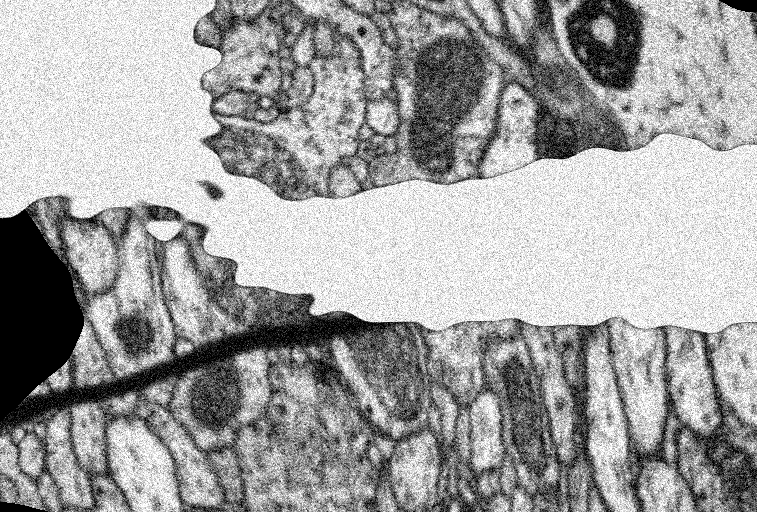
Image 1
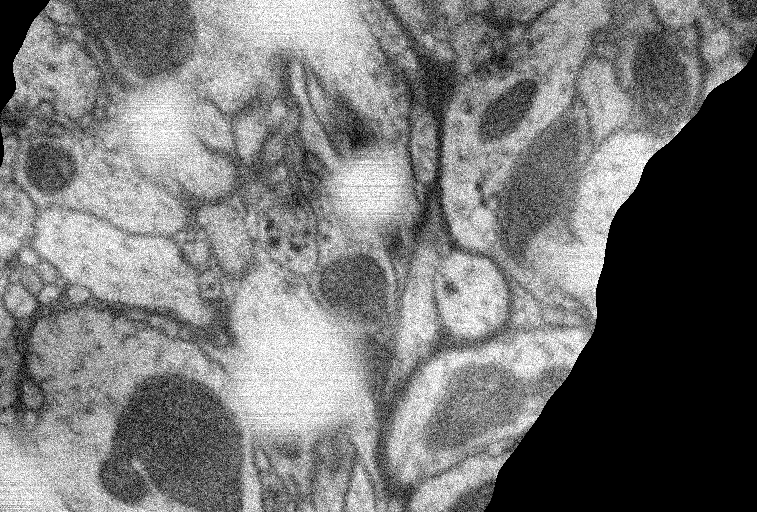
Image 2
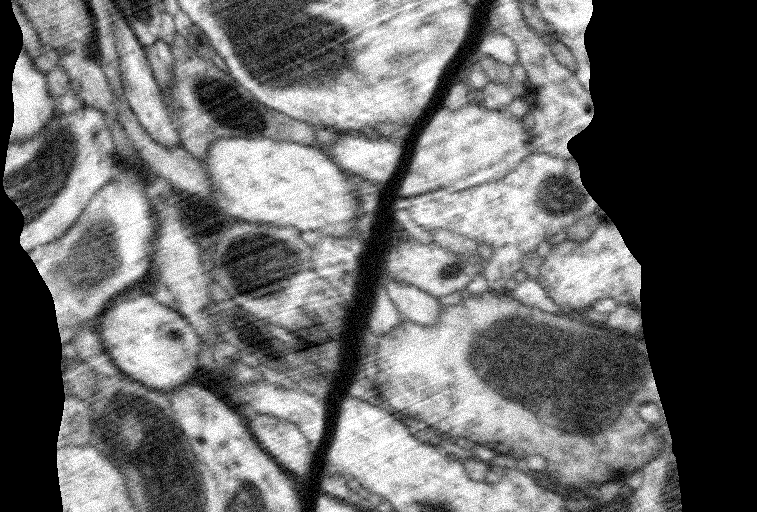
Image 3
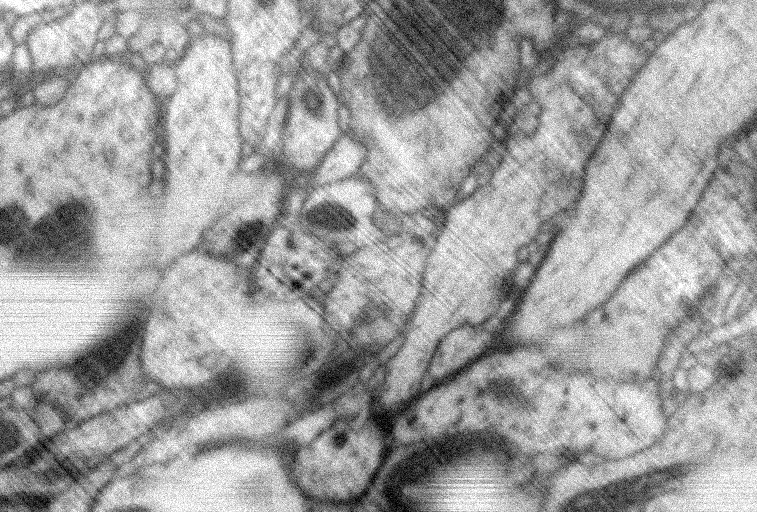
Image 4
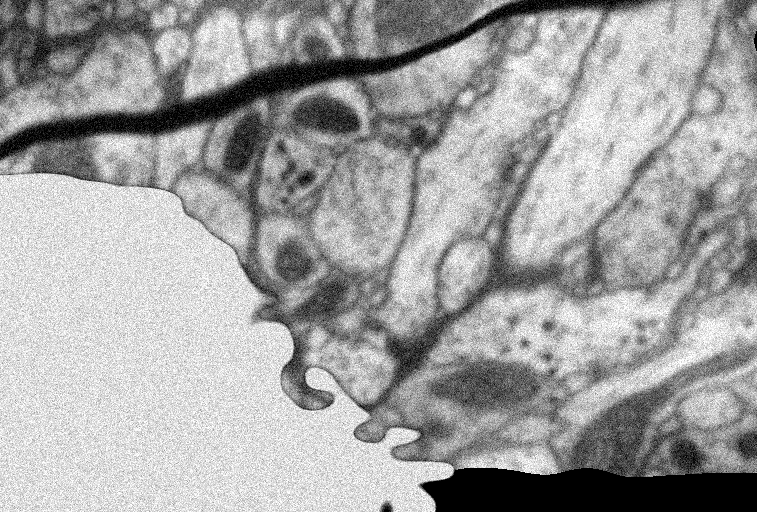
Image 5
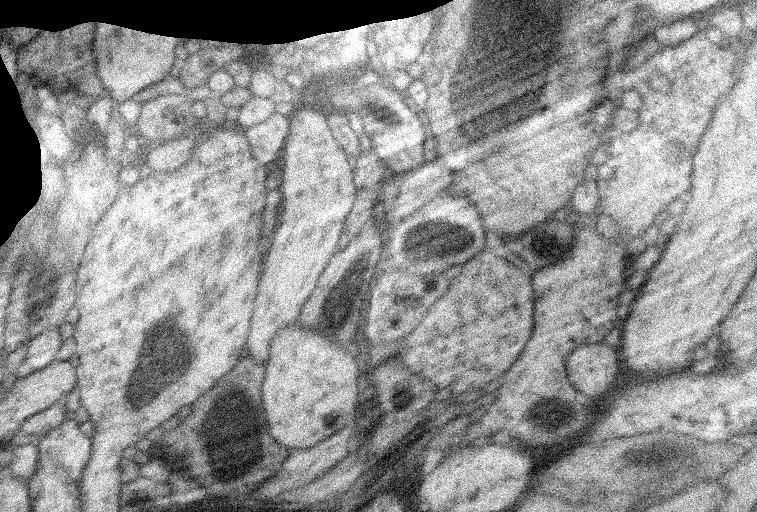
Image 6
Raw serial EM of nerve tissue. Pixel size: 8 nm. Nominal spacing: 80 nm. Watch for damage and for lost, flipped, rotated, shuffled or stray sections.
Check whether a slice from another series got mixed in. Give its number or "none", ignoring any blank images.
1

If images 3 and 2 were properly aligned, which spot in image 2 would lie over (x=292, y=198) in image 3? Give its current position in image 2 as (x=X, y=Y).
(x=295, y=316)

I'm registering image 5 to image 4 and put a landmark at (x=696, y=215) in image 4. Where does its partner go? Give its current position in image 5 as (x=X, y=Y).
(x=702, y=99)

